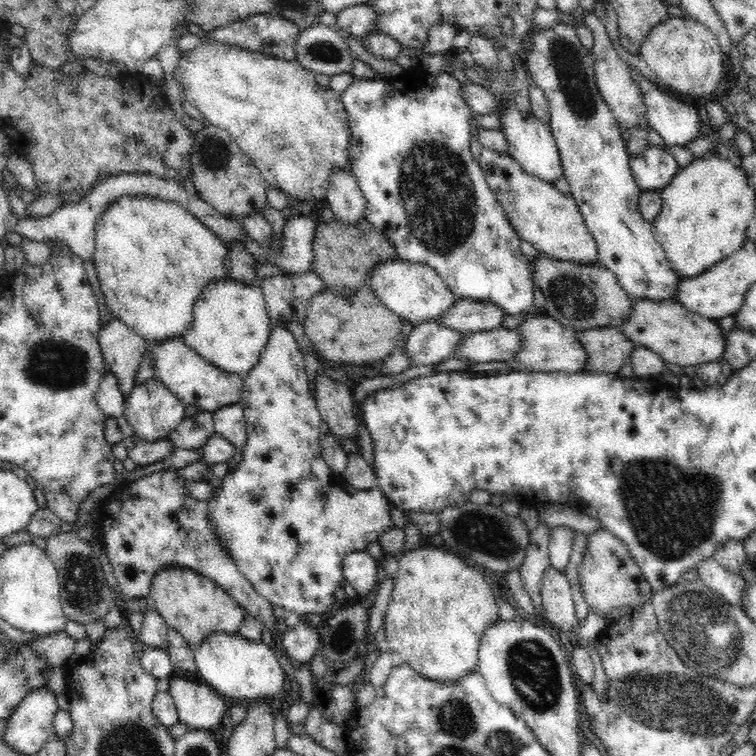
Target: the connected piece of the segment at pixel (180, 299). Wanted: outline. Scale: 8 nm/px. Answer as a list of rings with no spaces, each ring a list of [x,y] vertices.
[[[128,195],[121,196],[112,201],[107,209],[96,219],[96,242],[94,242],[94,267],[96,267],[96,276],[100,282],[100,289],[106,299],[106,304],[113,314],[113,318],[118,318],[128,325],[128,328],[137,332],[145,342],[145,349],[152,350],[156,343],[164,339],[172,339],[187,334],[194,327],[194,311],[197,303],[203,296],[203,292],[211,286],[212,283],[220,280],[228,280],[228,248],[220,238],[203,224],[203,221],[196,217],[187,207],[184,207],[180,201],[175,199],[162,199],[148,195]]]

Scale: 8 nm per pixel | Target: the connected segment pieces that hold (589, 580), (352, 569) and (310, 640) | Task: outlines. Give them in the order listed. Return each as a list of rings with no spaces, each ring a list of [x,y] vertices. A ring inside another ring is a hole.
[[[600,528],[591,532],[577,572],[588,608],[600,613],[602,618],[607,616],[605,618],[607,622],[612,622],[620,615],[630,614],[640,606],[644,606],[655,592],[632,558],[627,546],[606,529]]]
[[[367,550],[351,552],[344,558],[343,578],[356,590],[357,597],[365,596],[376,586],[379,563]]]
[[[298,624],[290,630],[284,627],[281,637],[285,660],[308,664],[318,651],[318,634],[316,634],[314,626]]]

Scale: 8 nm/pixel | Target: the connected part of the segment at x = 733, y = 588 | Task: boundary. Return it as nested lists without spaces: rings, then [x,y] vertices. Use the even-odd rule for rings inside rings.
[[[715,558],[706,560],[696,571],[708,588],[722,595],[726,603],[736,605],[745,612],[742,604],[743,578],[738,573],[728,571]]]

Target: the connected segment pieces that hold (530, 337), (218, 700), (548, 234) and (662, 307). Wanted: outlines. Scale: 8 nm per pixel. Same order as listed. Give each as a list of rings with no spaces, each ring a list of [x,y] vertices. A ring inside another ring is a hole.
[[[550,315],[525,318],[518,326],[524,335],[524,348],[515,359],[507,360],[509,371],[578,374],[588,372],[588,356],[573,332]]]
[[[197,666],[192,672],[197,673],[194,680],[188,678],[169,678],[168,693],[172,695],[179,713],[179,721],[188,729],[212,730],[220,725],[224,714],[228,712],[228,704],[224,697],[212,687],[209,687]]]
[[[482,148],[478,158],[495,199],[506,209],[507,219],[520,238],[545,256],[564,262],[597,265],[599,246],[588,228],[579,205],[570,194],[562,193],[554,184],[529,175],[512,157]]]
[[[634,300],[632,302],[632,314],[619,326],[620,332],[633,342],[636,347],[646,347],[662,356],[665,363],[679,365],[681,367],[698,366],[698,364],[710,364],[727,362],[726,338],[722,335],[718,321],[714,321],[700,313],[692,312],[679,303],[653,303],[652,300]]]

